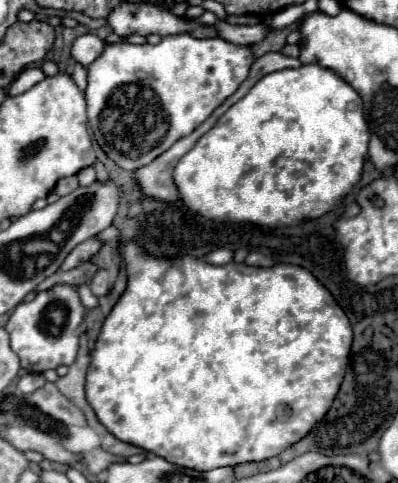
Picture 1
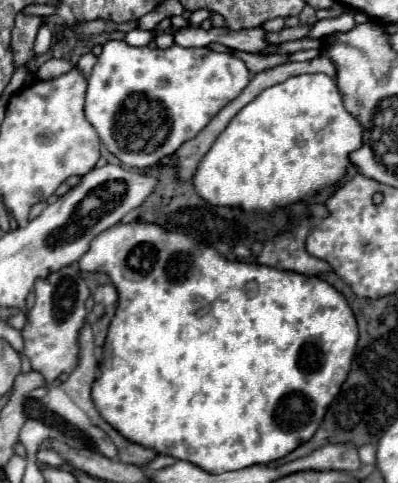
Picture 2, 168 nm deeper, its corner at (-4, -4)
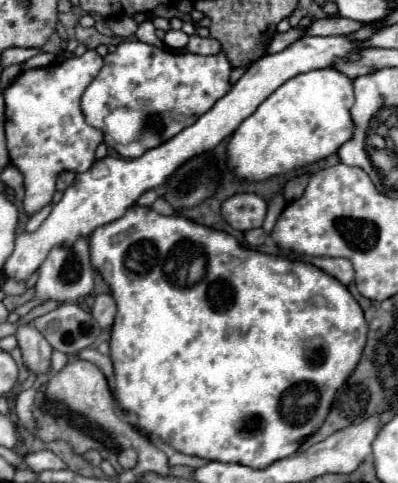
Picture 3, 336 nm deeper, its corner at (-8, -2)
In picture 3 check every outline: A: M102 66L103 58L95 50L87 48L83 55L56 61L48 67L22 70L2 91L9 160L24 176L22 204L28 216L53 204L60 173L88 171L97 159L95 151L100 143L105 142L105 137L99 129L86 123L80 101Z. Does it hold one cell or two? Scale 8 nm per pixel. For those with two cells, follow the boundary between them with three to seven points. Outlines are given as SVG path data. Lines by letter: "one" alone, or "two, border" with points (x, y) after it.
A: one

